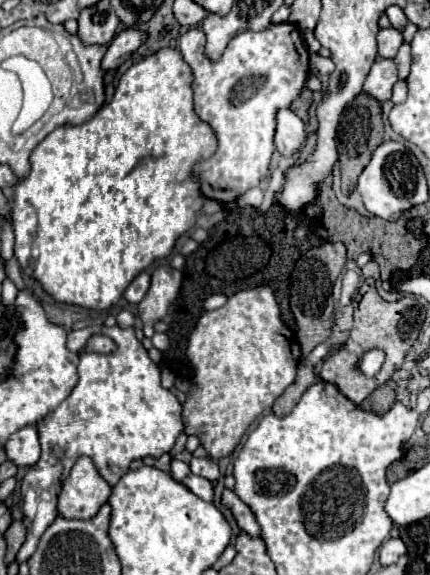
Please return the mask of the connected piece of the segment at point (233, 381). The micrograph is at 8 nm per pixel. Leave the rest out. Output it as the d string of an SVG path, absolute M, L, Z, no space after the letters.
M258 286L252 290L240 290L228 302L212 312L204 312L188 338L186 350L192 366L194 378L190 394L182 404L182 420L186 436L198 436L204 450L214 458L224 458L232 454L248 426L266 410L272 408L278 396L296 380L296 368L300 360L300 346L296 336L284 326L280 318L278 302L270 286Z

